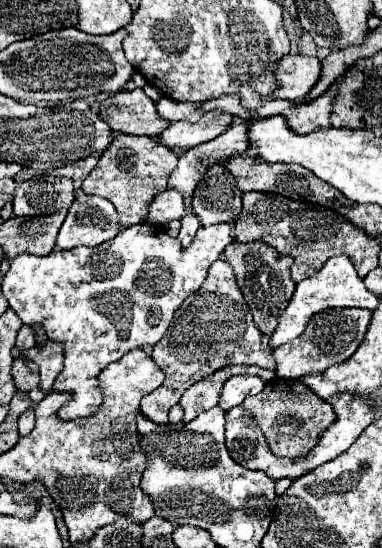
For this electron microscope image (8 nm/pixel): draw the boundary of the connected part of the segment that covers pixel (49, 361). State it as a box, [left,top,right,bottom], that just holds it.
[24,340,64,392]

